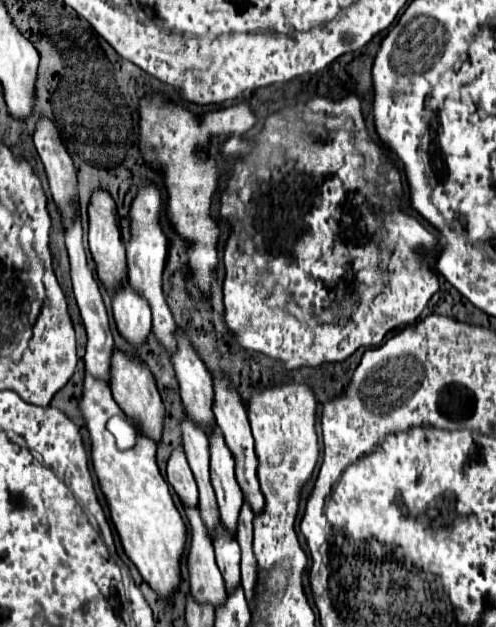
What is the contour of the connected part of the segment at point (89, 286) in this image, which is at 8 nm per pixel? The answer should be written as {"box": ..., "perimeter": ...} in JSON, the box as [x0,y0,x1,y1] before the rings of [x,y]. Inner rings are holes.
{"box":[66,221,114,383],"perimeter":[[[74,221],[72,229],[66,233],[66,247],[68,247],[68,253],[70,253],[74,295],[76,295],[80,315],[82,315],[82,321],[84,321],[84,327],[86,327],[86,333],[88,333],[88,345],[86,345],[86,357],[84,357],[86,371],[90,375],[94,375],[94,379],[102,379],[102,381],[110,383],[110,355],[114,353],[114,339],[112,339],[112,333],[110,333],[110,327],[108,327],[108,315],[106,315],[106,307],[104,307],[102,297],[100,297],[98,283],[96,283],[92,271],[86,265],[86,253],[84,253],[84,247],[82,247],[80,221]]]}

